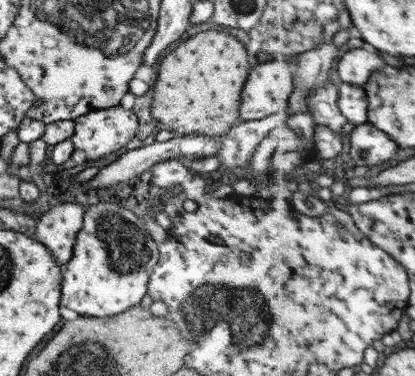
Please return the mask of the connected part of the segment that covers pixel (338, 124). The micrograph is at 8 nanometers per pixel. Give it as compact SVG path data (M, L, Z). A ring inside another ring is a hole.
M329 80L323 88L315 90L313 95L307 98L307 103L311 107L311 114L315 118L316 124L324 124L333 132L343 135L343 126L347 124L348 120L338 104L339 93L337 84L332 84Z

